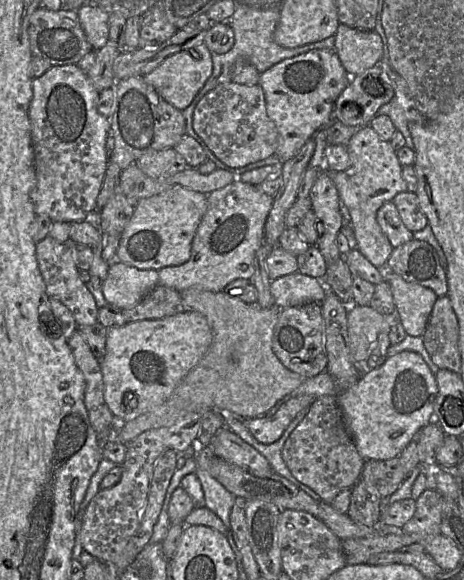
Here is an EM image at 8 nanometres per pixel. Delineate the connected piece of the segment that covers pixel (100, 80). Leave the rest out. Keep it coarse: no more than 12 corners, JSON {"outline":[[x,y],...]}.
{"outline":[[109,40],[96,52],[88,77],[98,92],[115,86],[115,59],[122,53]]}

